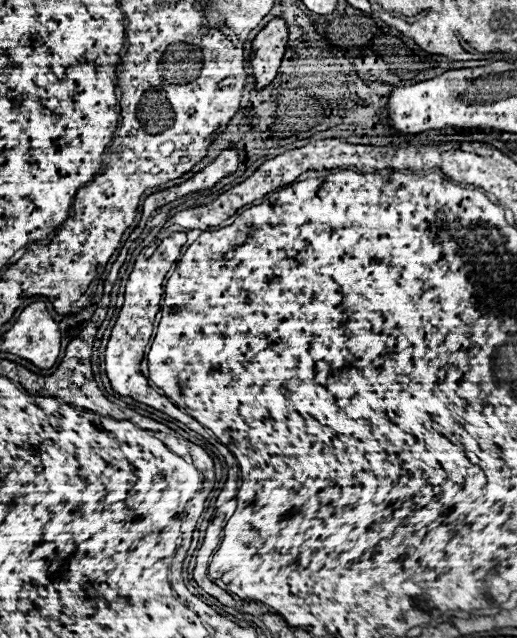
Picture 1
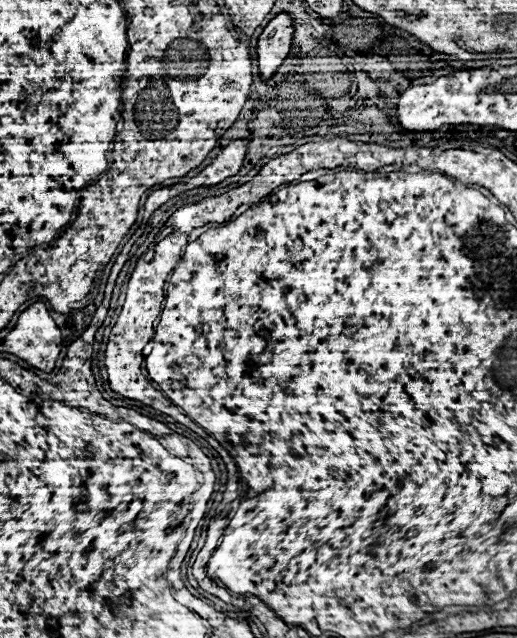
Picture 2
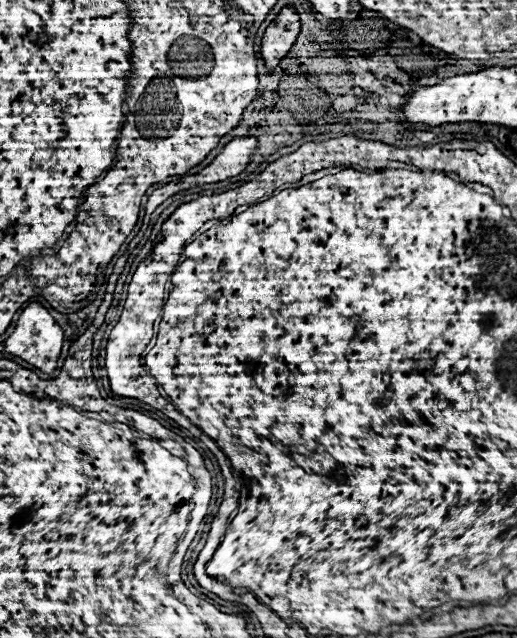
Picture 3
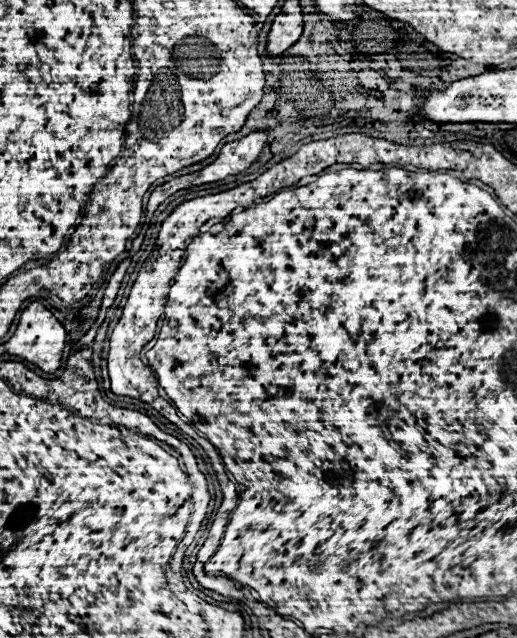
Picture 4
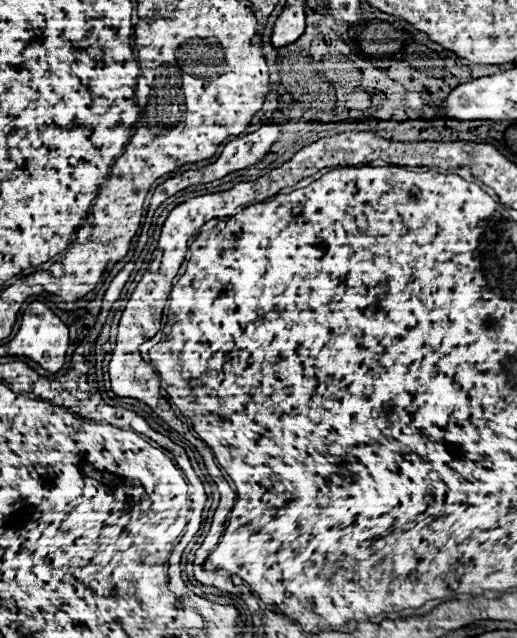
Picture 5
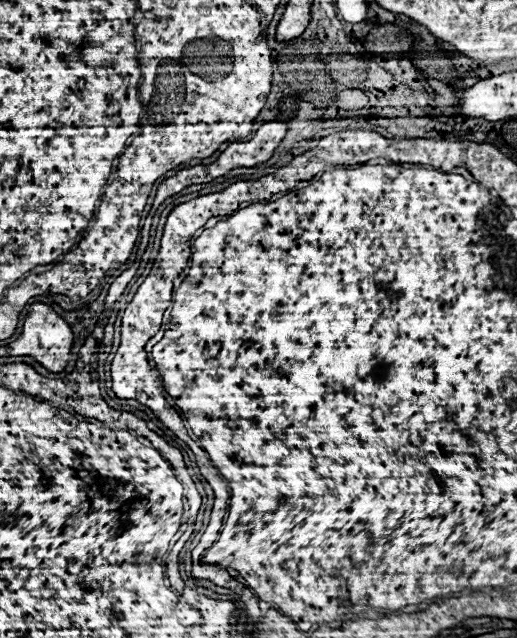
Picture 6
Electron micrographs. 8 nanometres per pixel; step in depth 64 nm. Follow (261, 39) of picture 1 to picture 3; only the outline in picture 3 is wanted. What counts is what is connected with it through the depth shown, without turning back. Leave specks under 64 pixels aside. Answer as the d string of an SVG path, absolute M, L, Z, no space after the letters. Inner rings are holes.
M290 6L282 8L282 12L270 22L270 26L266 28L266 32L262 36L260 54L262 54L264 66L268 70L276 68L280 64L280 60L286 58L288 50L292 48L292 44L298 38L298 32L300 32L298 12Z

